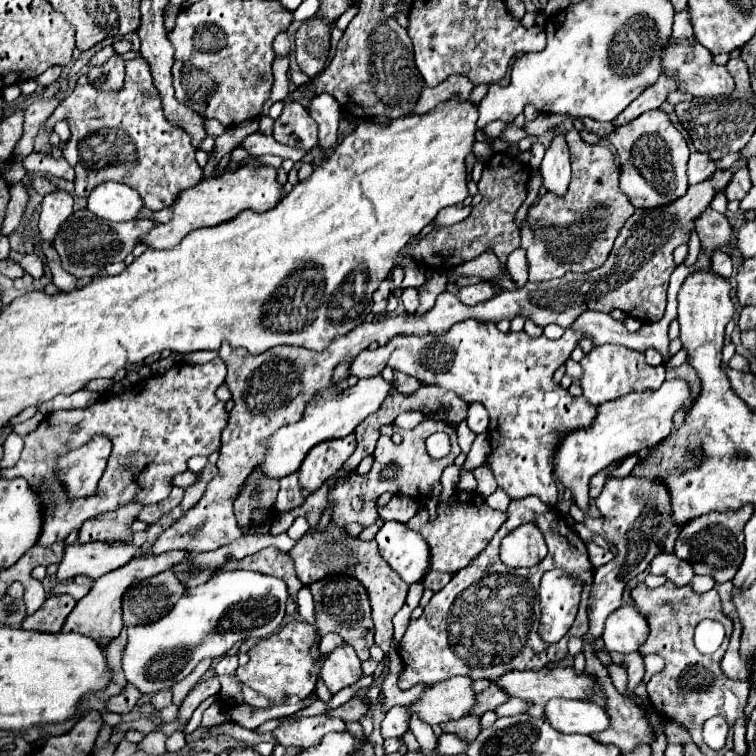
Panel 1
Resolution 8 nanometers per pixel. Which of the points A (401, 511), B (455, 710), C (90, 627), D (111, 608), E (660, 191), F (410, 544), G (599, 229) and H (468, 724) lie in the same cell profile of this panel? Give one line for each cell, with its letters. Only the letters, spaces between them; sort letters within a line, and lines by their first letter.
A
B
C D
E
F
G
H

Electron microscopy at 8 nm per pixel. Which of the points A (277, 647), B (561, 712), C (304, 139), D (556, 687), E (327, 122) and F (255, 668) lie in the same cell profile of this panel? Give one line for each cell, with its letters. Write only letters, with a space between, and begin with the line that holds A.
A F
B
C
D
E

